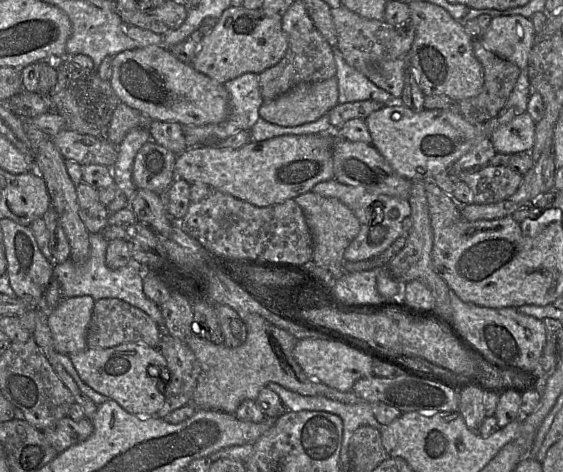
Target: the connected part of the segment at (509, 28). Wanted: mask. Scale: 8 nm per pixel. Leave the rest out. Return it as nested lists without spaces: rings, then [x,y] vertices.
[[[496,16],[491,18],[488,29],[479,40],[485,49],[522,70],[528,67],[528,57],[537,34],[531,20],[524,16]]]

